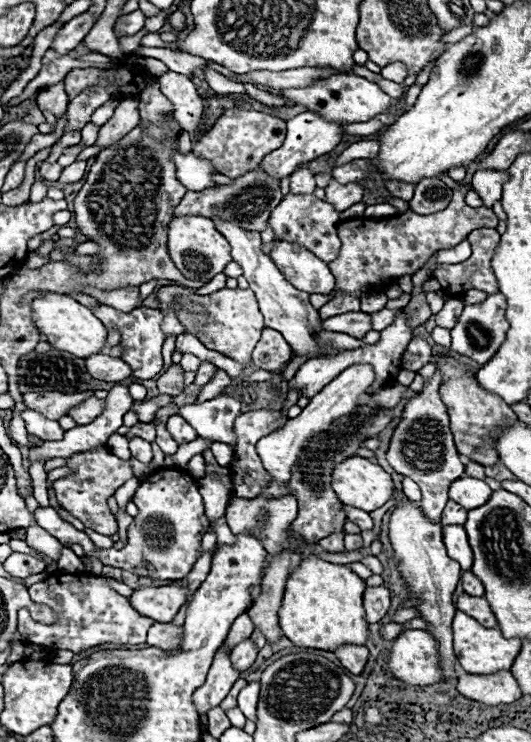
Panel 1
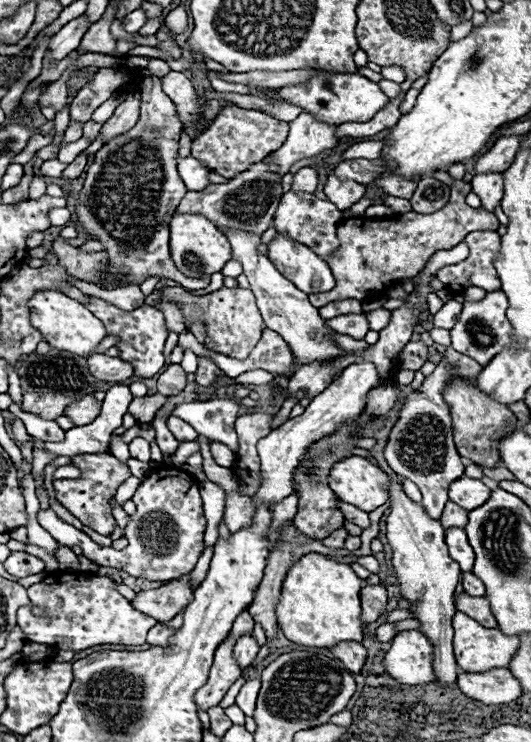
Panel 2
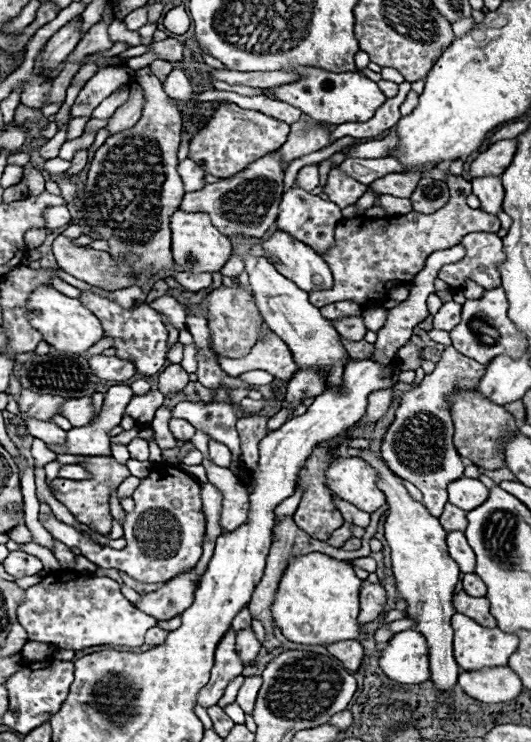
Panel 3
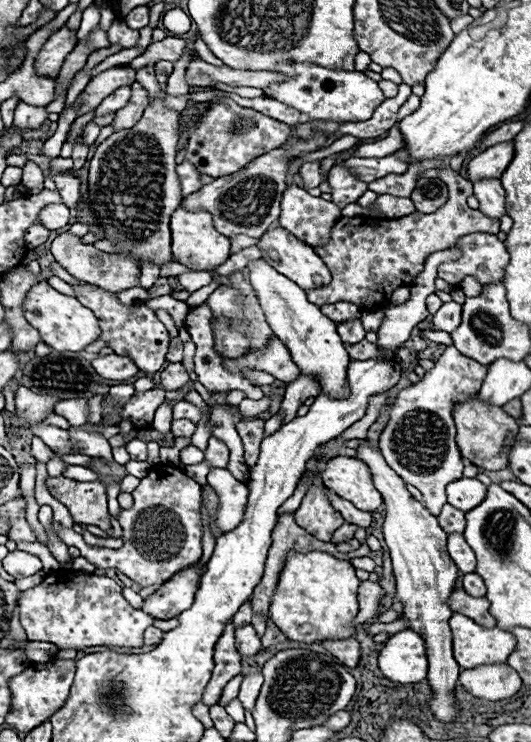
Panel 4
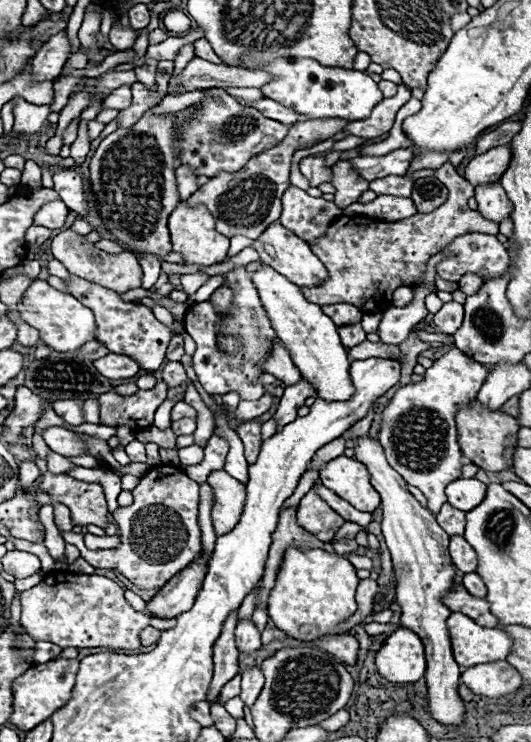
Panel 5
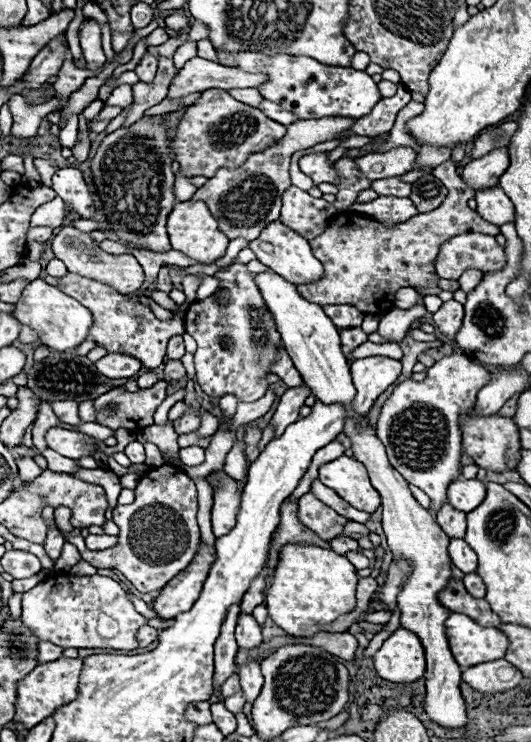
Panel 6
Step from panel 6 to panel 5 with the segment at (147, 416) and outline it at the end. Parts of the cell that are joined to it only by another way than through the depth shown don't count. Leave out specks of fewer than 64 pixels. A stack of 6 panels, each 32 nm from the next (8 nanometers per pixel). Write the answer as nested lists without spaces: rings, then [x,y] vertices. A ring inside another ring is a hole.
[[[158,382],[152,390],[138,390],[130,396],[120,396],[116,392],[106,392],[98,398],[100,424],[104,426],[124,426],[132,424],[134,428],[146,428],[154,422],[156,408],[166,400],[168,386]]]

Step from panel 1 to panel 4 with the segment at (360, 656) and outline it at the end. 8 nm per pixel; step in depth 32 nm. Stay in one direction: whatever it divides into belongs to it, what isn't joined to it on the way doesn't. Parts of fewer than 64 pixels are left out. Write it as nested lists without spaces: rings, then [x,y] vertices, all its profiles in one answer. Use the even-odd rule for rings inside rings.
[[[342,638],[342,640],[324,640],[320,642],[332,656],[336,656],[344,666],[354,668],[360,660],[360,644],[356,638]]]

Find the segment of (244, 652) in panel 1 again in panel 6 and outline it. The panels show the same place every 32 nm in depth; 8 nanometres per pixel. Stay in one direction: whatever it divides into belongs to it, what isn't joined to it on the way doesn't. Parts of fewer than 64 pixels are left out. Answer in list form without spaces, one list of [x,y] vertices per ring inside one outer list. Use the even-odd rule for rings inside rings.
[[[240,614],[236,624],[236,642],[240,648],[254,648],[262,642],[262,628],[252,614]]]

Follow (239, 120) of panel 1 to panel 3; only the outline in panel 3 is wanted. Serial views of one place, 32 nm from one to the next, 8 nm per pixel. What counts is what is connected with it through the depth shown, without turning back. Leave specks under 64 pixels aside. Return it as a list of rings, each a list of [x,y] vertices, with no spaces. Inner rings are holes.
[[[220,102],[212,116],[190,138],[188,158],[194,160],[206,174],[226,178],[244,170],[250,162],[278,150],[290,134],[290,126],[256,110],[244,110],[234,102]]]

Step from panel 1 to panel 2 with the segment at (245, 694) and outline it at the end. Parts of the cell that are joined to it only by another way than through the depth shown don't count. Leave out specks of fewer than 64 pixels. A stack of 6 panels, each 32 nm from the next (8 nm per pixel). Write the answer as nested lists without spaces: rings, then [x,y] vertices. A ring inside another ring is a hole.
[[[260,678],[246,680],[246,684],[240,688],[240,694],[236,696],[236,704],[242,708],[242,712],[244,712],[246,716],[252,716],[252,714],[254,714],[258,690],[260,690]]]

